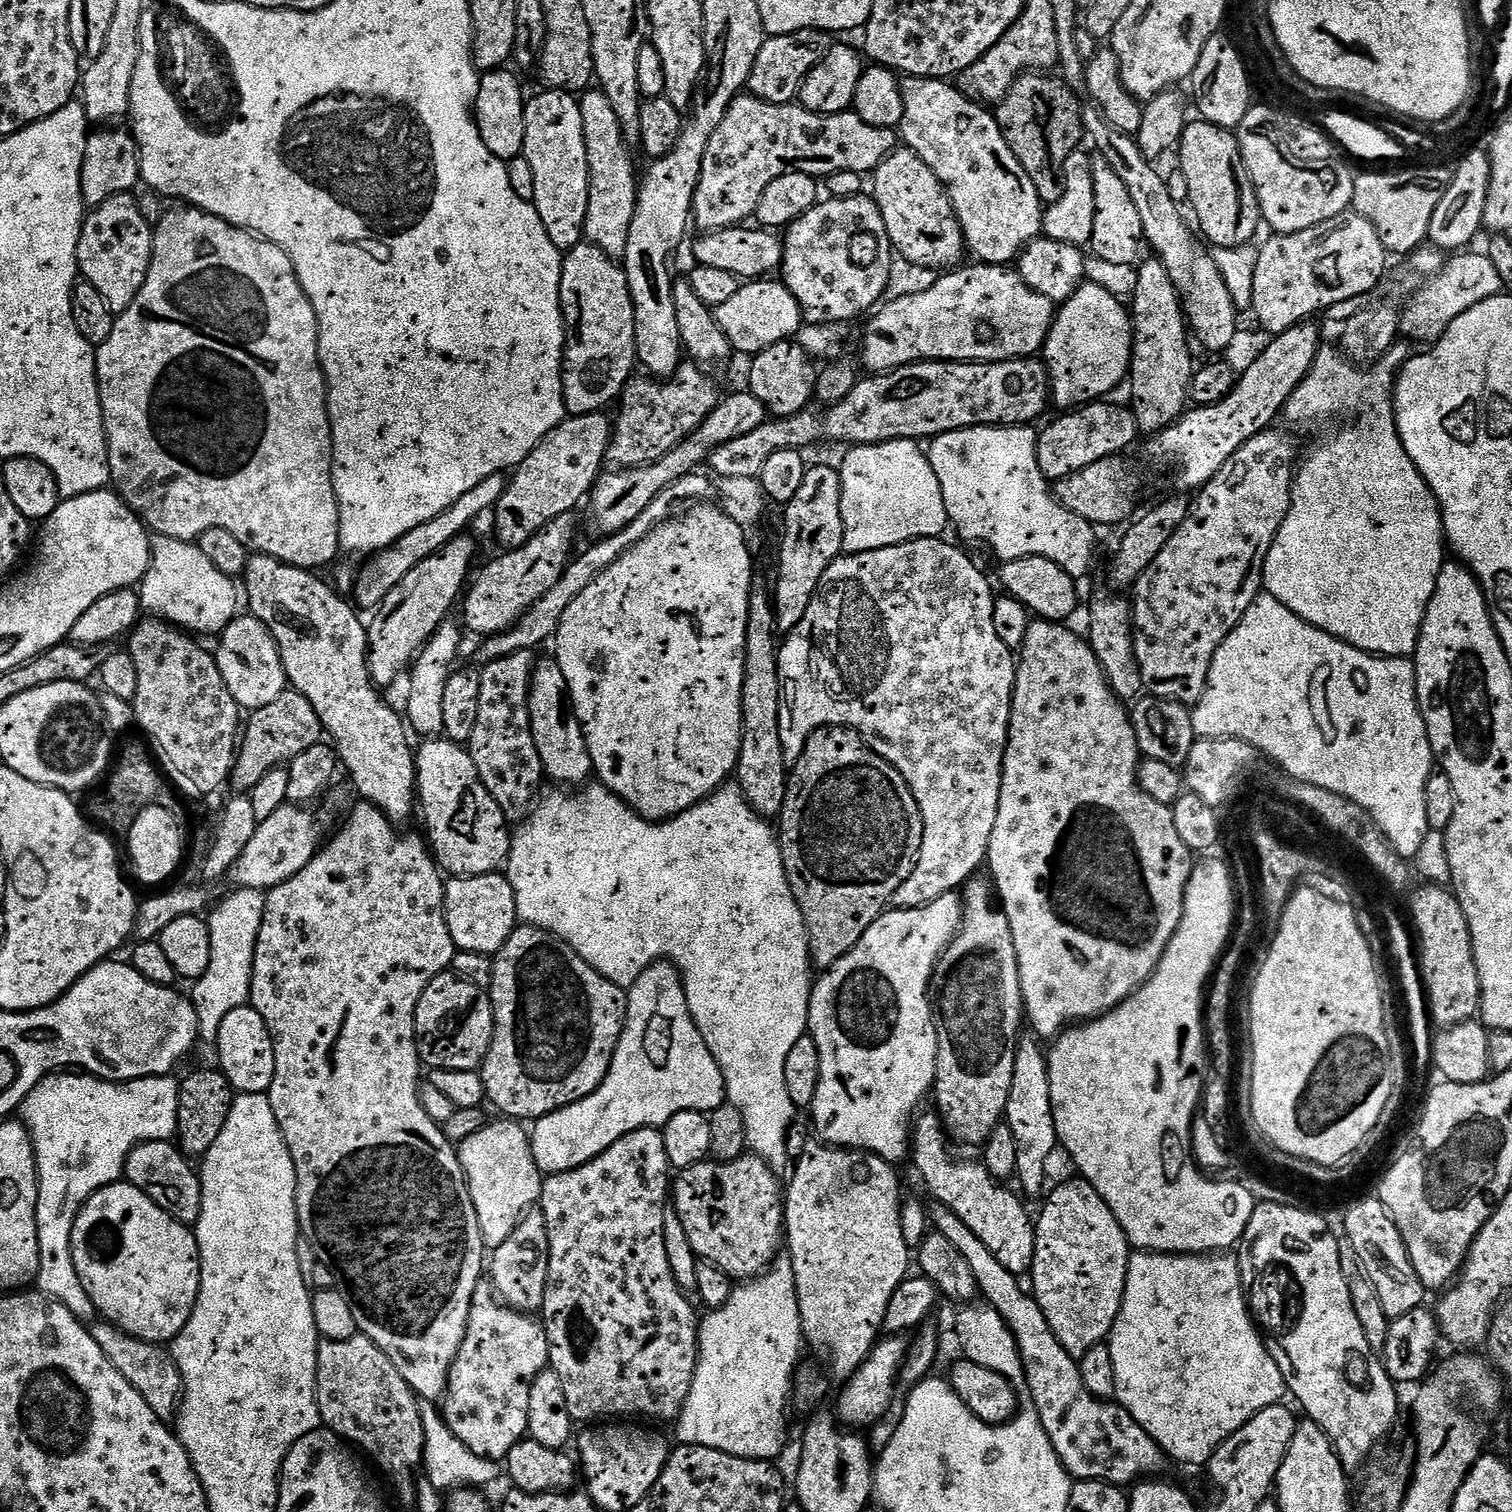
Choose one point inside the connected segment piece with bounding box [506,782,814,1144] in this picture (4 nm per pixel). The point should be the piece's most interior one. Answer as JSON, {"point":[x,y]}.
{"point":[708,891]}

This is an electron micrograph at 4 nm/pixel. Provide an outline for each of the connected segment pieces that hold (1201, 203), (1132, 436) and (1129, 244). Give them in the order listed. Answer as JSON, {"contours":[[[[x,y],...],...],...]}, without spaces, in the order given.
{"contours":[[[[1199,118],[1193,119],[1184,128],[1178,145],[1179,152],[1178,171],[1186,174],[1186,182],[1190,185],[1188,204],[1200,223],[1199,235],[1216,248],[1251,245],[1256,231],[1262,228],[1262,217],[1250,174],[1242,162],[1235,131],[1219,128]]],[[[1089,402],[1067,414],[1060,414],[1053,424],[1039,433],[1036,442],[1038,466],[1050,482],[1078,474],[1094,462],[1102,462],[1107,456],[1120,456],[1141,435],[1136,416],[1131,407],[1108,402]]],[[[1099,154],[1092,156],[1092,174],[1094,176],[1094,234],[1090,251],[1102,263],[1113,264],[1116,268],[1124,268],[1132,263],[1135,265],[1141,259],[1140,247],[1143,249],[1146,241],[1142,230],[1142,218],[1134,206],[1134,198],[1130,198],[1130,190],[1126,190],[1122,178],[1118,178],[1118,174],[1110,170],[1110,162],[1106,162],[1106,158],[1102,158]]]]}

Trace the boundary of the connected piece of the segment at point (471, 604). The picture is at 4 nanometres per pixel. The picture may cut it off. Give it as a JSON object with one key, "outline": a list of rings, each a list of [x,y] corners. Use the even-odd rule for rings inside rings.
{"outline":[[[567,512],[558,518],[554,518],[522,546],[505,551],[500,554],[504,556],[490,561],[481,572],[479,569],[475,573],[474,579],[467,585],[466,595],[462,600],[462,608],[464,604],[462,624],[467,631],[469,628],[470,631],[477,632],[480,638],[499,636],[501,632],[508,631],[512,625],[518,623],[528,608],[534,606],[534,602],[541,600],[546,592],[560,581],[562,574],[568,568],[569,561],[574,556],[574,551],[572,552],[572,547],[576,544],[576,520],[574,517],[575,515],[572,512]]]}

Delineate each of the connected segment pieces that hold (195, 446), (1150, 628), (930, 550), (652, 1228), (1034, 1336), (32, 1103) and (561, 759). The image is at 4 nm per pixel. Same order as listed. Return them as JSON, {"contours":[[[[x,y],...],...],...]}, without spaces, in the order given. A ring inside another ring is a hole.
{"contours":[[[[176,206],[176,209],[165,211],[160,221],[155,224],[152,234],[152,261],[150,270],[146,274],[146,282],[142,282],[142,290],[138,290],[138,298],[130,302],[130,306],[116,316],[114,326],[110,330],[110,338],[102,342],[96,348],[96,381],[100,391],[102,402],[102,414],[104,415],[104,429],[108,439],[108,461],[110,462],[110,484],[117,496],[128,505],[128,509],[136,516],[144,527],[155,533],[156,536],[165,536],[175,540],[186,540],[189,542],[199,541],[206,530],[221,528],[230,530],[238,542],[242,542],[253,553],[261,556],[269,556],[275,560],[281,560],[283,564],[289,564],[295,568],[307,568],[309,570],[320,570],[323,564],[328,564],[336,555],[341,555],[340,546],[340,515],[338,514],[338,502],[334,494],[334,482],[332,481],[332,423],[328,421],[328,383],[324,381],[324,371],[320,369],[320,351],[318,350],[318,318],[314,314],[314,306],[310,306],[310,298],[302,290],[302,286],[296,277],[294,266],[286,254],[274,242],[264,240],[254,232],[248,232],[245,228],[236,228],[230,222],[226,222],[217,216],[211,216],[200,208],[191,206]]],[[[1276,431],[1260,432],[1254,438],[1247,440],[1228,459],[1226,466],[1222,466],[1222,470],[1218,470],[1216,477],[1195,493],[1196,500],[1194,496],[1188,510],[1188,517],[1182,522],[1182,526],[1178,526],[1174,538],[1170,538],[1170,542],[1166,542],[1166,546],[1162,546],[1162,554],[1158,554],[1158,558],[1154,558],[1154,562],[1150,562],[1146,574],[1142,574],[1142,578],[1138,578],[1135,589],[1130,596],[1132,606],[1132,637],[1134,638],[1134,654],[1138,658],[1138,666],[1144,679],[1144,686],[1151,695],[1173,700],[1185,706],[1196,705],[1202,698],[1202,694],[1208,685],[1210,666],[1212,665],[1212,659],[1218,650],[1218,646],[1222,646],[1222,642],[1232,633],[1234,626],[1238,626],[1242,614],[1246,614],[1246,610],[1250,610],[1250,602],[1254,602],[1254,598],[1261,595],[1266,554],[1270,550],[1270,546],[1274,542],[1274,538],[1278,534],[1278,530],[1290,510],[1294,469],[1298,464],[1295,442],[1286,433]]],[[[927,536],[921,540],[907,540],[905,544],[895,544],[894,546],[886,546],[885,548],[870,550],[869,552],[842,554],[828,567],[826,574],[822,574],[822,582],[810,602],[810,610],[806,610],[806,618],[802,618],[802,622],[798,622],[798,626],[794,626],[794,630],[783,637],[782,643],[778,648],[778,670],[780,671],[780,721],[778,722],[778,730],[782,734],[782,754],[784,755],[785,764],[789,766],[794,765],[798,762],[798,758],[802,758],[806,742],[818,729],[827,728],[829,726],[852,728],[855,732],[860,733],[860,739],[863,740],[868,747],[873,748],[887,764],[893,764],[895,768],[900,771],[902,778],[906,778],[906,782],[918,802],[918,810],[922,814],[922,822],[924,823],[922,850],[920,851],[920,857],[916,863],[916,869],[910,874],[910,878],[906,878],[906,882],[902,882],[902,886],[898,886],[898,890],[894,890],[891,902],[893,909],[921,908],[930,902],[934,902],[944,892],[959,889],[965,882],[973,879],[973,877],[979,873],[976,871],[982,868],[982,865],[985,863],[988,847],[990,846],[990,834],[994,834],[994,822],[998,818],[998,798],[1000,797],[1000,787],[1002,786],[1004,755],[1006,754],[1006,746],[1008,745],[1008,731],[1010,730],[1010,718],[1012,717],[1012,695],[1016,689],[1016,666],[1018,660],[1014,655],[1013,649],[1005,646],[1002,642],[1002,638],[998,638],[998,633],[994,631],[994,591],[992,592],[991,586],[988,585],[987,578],[976,569],[975,562],[963,552],[963,550],[965,551],[963,547],[960,547],[961,549],[955,548],[954,545],[947,544],[946,541],[947,539],[944,538]]],[[[639,1128],[630,1134],[626,1134],[618,1142],[614,1142],[600,1156],[594,1157],[589,1164],[583,1164],[581,1168],[575,1168],[569,1172],[560,1172],[556,1176],[548,1176],[544,1180],[544,1188],[540,1191],[539,1207],[546,1218],[546,1230],[550,1238],[550,1274],[548,1275],[548,1285],[546,1286],[546,1294],[544,1295],[544,1306],[542,1309],[542,1323],[544,1329],[548,1331],[548,1359],[550,1361],[551,1371],[560,1375],[562,1382],[566,1386],[566,1398],[570,1402],[570,1414],[573,1421],[592,1420],[588,1422],[600,1422],[603,1416],[612,1416],[608,1418],[632,1418],[628,1416],[649,1416],[652,1420],[672,1420],[675,1421],[683,1412],[685,1404],[688,1403],[688,1395],[690,1388],[694,1382],[696,1374],[696,1361],[700,1359],[700,1325],[698,1323],[698,1315],[692,1309],[689,1297],[683,1288],[680,1288],[672,1271],[670,1270],[670,1258],[666,1256],[666,1238],[664,1237],[664,1210],[670,1204],[670,1176],[668,1180],[668,1172],[670,1173],[670,1165],[668,1163],[668,1155],[666,1154],[666,1142],[664,1141],[663,1131],[655,1128]]],[[[936,1204],[934,1208],[934,1224],[938,1231],[970,1262],[974,1270],[976,1286],[981,1297],[985,1296],[987,1303],[996,1308],[1001,1317],[1008,1323],[1008,1329],[1018,1342],[1020,1357],[1024,1363],[1026,1385],[1032,1390],[1032,1398],[1036,1402],[1034,1410],[1039,1413],[1044,1429],[1050,1434],[1061,1469],[1071,1476],[1073,1481],[1097,1480],[1103,1484],[1117,1486],[1135,1485],[1145,1478],[1156,1478],[1161,1475],[1169,1457],[1138,1426],[1138,1422],[1119,1403],[1099,1400],[1086,1390],[1086,1382],[1082,1382],[1080,1365],[1077,1357],[1071,1356],[1054,1338],[1050,1330],[1050,1322],[1046,1322],[1046,1314],[1042,1306],[1038,1306],[1035,1296],[1024,1288],[1021,1281],[958,1218],[945,1204]]],[[[61,1070],[46,1076],[30,1090],[28,1097],[20,1103],[19,1119],[32,1135],[32,1145],[36,1155],[38,1174],[38,1248],[40,1250],[40,1269],[34,1284],[49,1301],[66,1306],[82,1322],[88,1322],[97,1315],[82,1278],[74,1266],[72,1253],[72,1231],[85,1202],[99,1188],[115,1184],[124,1175],[128,1155],[140,1144],[151,1140],[171,1141],[176,1136],[176,1119],[180,1101],[180,1080],[167,1076],[147,1076],[141,1080],[117,1082],[102,1080],[91,1074],[77,1074],[72,1070]]],[[[541,659],[532,672],[532,685],[530,686],[530,726],[534,734],[534,746],[538,746],[538,758],[542,758],[544,775],[549,781],[553,780],[553,785],[568,786],[564,784],[576,784],[584,786],[593,779],[594,769],[592,759],[586,746],[584,728],[578,722],[576,712],[572,708],[572,695],[566,686],[566,674],[562,674],[559,663],[555,659]]]]}

